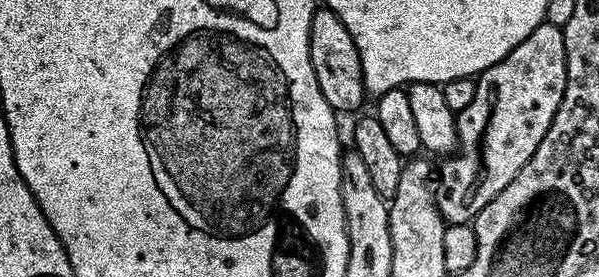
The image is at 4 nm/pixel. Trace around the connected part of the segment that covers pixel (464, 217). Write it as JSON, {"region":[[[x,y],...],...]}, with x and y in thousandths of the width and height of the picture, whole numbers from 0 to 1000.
{"region":[[[912,83],[898,90],[880,137],[843,213],[823,227],[808,264],[798,267],[793,310],[796,332],[783,368],[776,401],[765,408],[760,430],[763,458],[765,527],[756,560],[745,570],[740,599],[731,599],[730,653],[740,664],[740,682],[728,679],[726,736],[733,747],[733,773],[740,780],[746,812],[776,812],[791,801],[793,780],[801,769],[813,736],[883,588],[890,545],[910,502],[910,473],[923,444],[923,415],[930,415],[930,386],[937,386],[937,357],[943,343],[943,300],[947,296],[947,217],[943,213],[943,141],[940,108],[932,90]]]}

